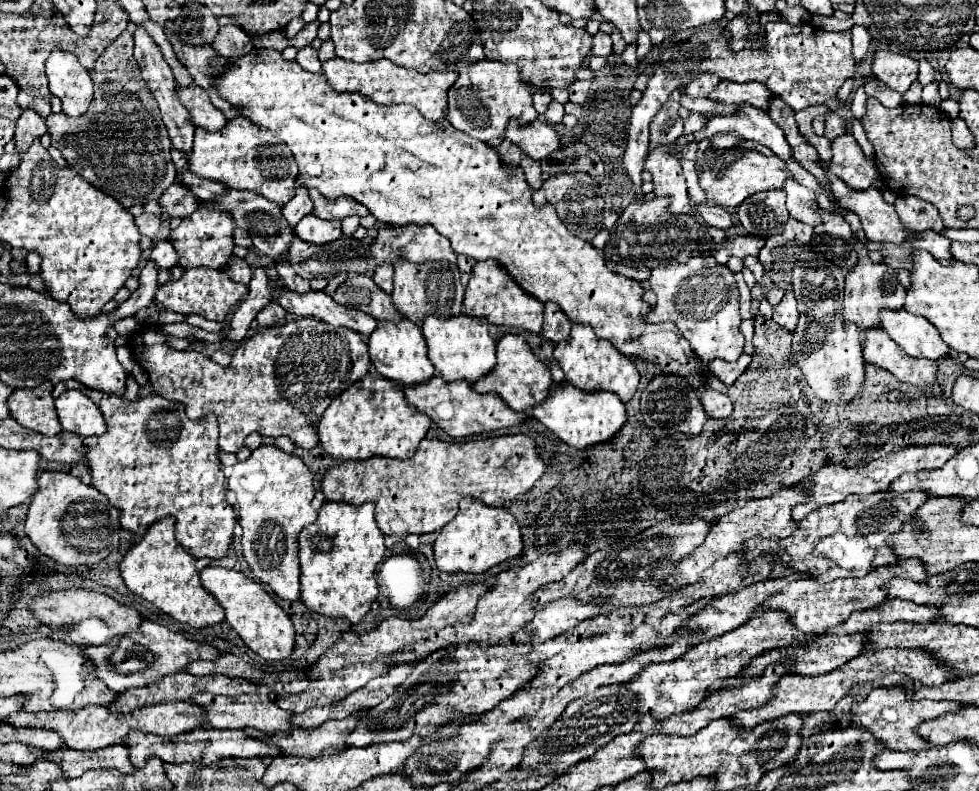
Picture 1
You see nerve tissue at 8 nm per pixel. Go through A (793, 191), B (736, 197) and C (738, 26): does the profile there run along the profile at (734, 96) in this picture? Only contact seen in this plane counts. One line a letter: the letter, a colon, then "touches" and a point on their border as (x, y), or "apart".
A: apart
B: apart
C: apart

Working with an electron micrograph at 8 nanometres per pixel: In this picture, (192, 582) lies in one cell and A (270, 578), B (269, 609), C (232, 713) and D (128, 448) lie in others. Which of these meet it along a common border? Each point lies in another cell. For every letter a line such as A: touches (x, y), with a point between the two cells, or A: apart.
A: apart
B: touches (212, 596)
C: apart
D: touches (175, 534)

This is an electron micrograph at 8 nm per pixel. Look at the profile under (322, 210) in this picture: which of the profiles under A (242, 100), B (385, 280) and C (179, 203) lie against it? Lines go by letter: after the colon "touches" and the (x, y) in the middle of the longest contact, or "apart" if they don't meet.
A: touches (340, 196)
B: apart
C: apart

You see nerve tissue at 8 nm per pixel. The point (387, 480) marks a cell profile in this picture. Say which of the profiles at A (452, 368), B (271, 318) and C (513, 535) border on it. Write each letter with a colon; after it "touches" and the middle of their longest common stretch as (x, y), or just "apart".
A: apart
B: apart
C: touches (459, 507)

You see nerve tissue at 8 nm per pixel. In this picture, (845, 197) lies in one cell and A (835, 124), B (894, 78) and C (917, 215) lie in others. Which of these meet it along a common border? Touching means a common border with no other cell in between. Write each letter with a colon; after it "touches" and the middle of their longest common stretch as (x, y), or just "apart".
A: apart
B: apart
C: touches (902, 221)

